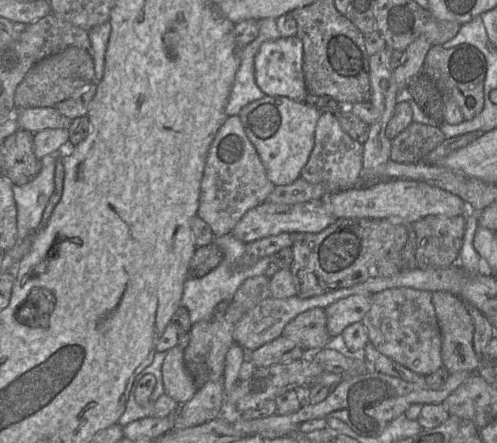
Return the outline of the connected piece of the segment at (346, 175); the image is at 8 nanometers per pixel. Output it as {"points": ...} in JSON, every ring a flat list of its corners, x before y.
{"points":[[323,112,316,124,313,149,300,177,310,183,323,184,330,191,342,191,358,186,362,155,363,144,353,140,342,129,335,114]]}

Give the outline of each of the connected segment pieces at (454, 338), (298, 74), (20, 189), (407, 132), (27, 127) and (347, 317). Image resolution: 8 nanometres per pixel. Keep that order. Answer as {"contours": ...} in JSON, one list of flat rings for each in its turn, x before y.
{"contours":[[[444,291,431,294,436,318,441,332,441,359,449,374,469,371,477,372,478,358,473,348,474,325,467,304,459,297]],[[296,36,264,42,254,58,254,75,257,86,266,96,284,96,304,102,308,92,303,75,303,44]],[[56,151,45,156,38,175,29,183,12,186,17,208,17,242,33,234,41,222,44,209,54,191,56,160,67,151]],[[412,122,392,139,390,161,402,164,422,161,444,139,438,125]],[[54,107,16,109,13,117,20,130,33,134,45,129,68,129,68,125,72,121,60,114]],[[351,295,327,306,326,328,331,338,337,337,349,325,361,322,372,304,372,295]]]}

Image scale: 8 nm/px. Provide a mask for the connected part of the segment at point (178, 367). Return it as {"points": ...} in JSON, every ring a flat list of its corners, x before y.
{"points":[[176,345,165,353,162,363,164,392,183,405,193,398,198,388,185,366,184,348]]}

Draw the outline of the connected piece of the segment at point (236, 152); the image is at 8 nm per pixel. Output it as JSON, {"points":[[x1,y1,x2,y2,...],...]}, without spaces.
{"points":[[228,116,217,131,208,150,201,180,197,216,207,223,215,237,224,236,232,232,248,210,265,202,273,188,274,185,267,178,265,168,255,147,247,137,239,116]]}

